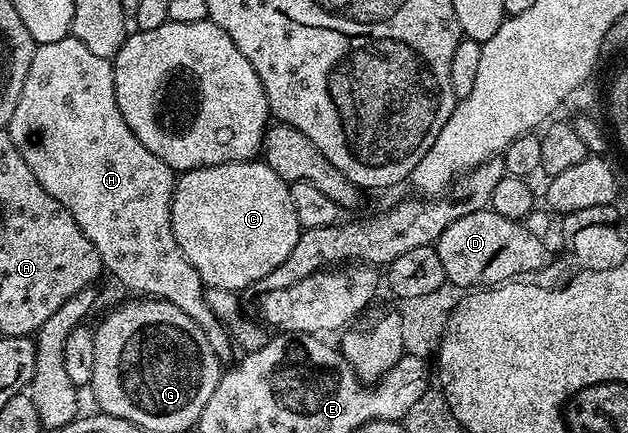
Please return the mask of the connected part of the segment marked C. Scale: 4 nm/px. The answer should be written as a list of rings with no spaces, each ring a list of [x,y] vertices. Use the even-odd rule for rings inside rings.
[[[264,161],[212,165],[184,171],[177,176],[170,206],[172,233],[176,233],[176,241],[184,257],[192,261],[206,287],[242,293],[245,287],[253,288],[260,277],[268,277],[268,273],[272,273],[272,269],[276,269],[276,265],[282,264],[288,253],[292,253],[303,227],[297,221],[290,186],[276,177]]]

